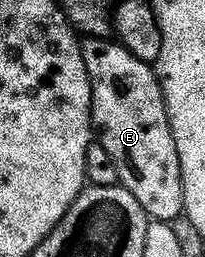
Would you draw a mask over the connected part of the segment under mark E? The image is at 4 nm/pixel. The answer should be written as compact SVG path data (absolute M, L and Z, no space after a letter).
M86 36L81 43L83 51L83 59L87 67L87 75L91 83L91 111L93 112L93 123L96 132L99 134L99 140L115 161L118 167L118 182L127 191L131 191L131 195L135 195L135 199L139 199L139 207L143 207L145 216L154 221L176 222L176 217L182 216L185 204L183 203L183 191L181 190L181 168L179 167L179 151L175 147L175 135L171 131L171 123L167 115L167 107L165 106L165 96L161 90L161 79L158 70L152 64L135 56L130 49L122 44L120 40L110 39L109 37L91 37Z

